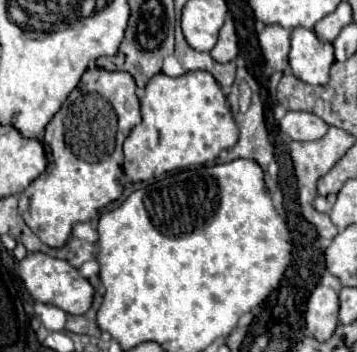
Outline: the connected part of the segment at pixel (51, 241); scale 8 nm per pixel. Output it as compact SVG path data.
M91 67L83 73L79 87L73 91L75 97L67 97L63 107L45 127L43 143L47 147L49 165L47 169L21 193L19 213L23 221L35 231L35 235L49 247L63 247L71 235L71 227L79 221L91 221L97 211L111 201L121 197L121 165L123 165L123 141L131 129L141 121L139 99L135 95L135 81L125 71L105 71L101 67Z

